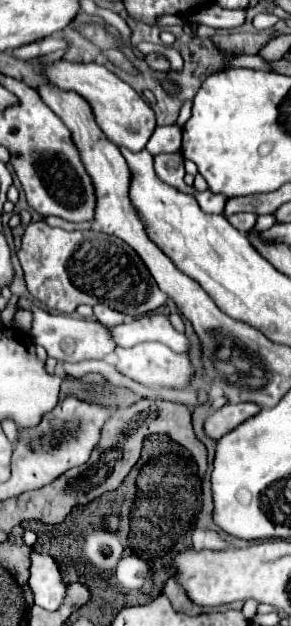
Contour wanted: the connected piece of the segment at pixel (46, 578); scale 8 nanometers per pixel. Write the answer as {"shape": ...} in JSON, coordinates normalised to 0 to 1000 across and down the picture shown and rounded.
{"shape":[[[110,882],[103,891],[110,891],[110,901],[103,901],[96,936],[117,949],[117,965],[158,974],[192,974],[227,949],[227,933],[206,923],[199,901],[165,885]]]}

